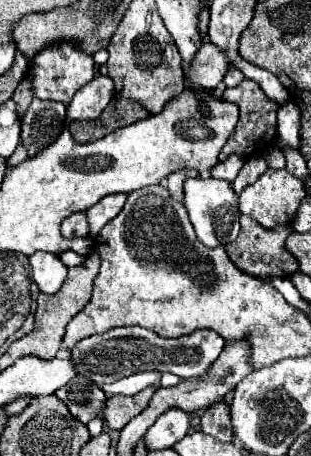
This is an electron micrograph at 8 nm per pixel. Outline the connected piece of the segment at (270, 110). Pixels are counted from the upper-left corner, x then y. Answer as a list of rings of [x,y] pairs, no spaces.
[[[243,80],[239,86],[227,88],[221,98],[227,100],[227,102],[235,102],[239,106],[241,116],[239,116],[239,126],[235,128],[235,134],[231,134],[231,138],[223,146],[219,160],[227,160],[227,156],[231,156],[231,154],[237,154],[237,156],[243,156],[243,158],[251,158],[255,154],[265,156],[271,148],[275,148],[279,104],[275,100],[267,98],[265,92],[259,88],[259,84],[255,84],[253,80]]]

